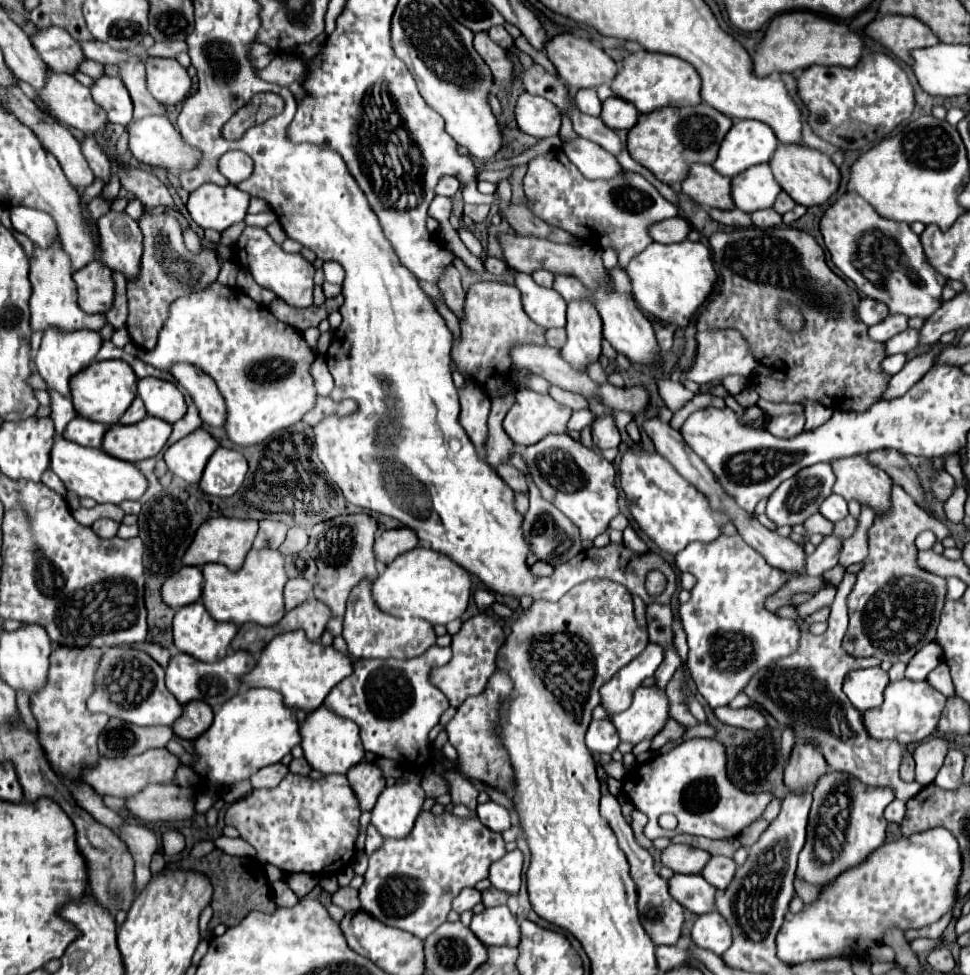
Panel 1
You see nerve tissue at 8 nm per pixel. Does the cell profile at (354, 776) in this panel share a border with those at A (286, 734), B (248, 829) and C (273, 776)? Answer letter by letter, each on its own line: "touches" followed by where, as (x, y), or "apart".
A: apart
B: touches (354, 792)
C: apart

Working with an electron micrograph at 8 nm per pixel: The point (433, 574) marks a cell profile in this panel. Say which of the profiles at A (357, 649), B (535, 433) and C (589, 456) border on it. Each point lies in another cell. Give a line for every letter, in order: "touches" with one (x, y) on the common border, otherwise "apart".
A: touches (396, 616)
B: apart
C: apart

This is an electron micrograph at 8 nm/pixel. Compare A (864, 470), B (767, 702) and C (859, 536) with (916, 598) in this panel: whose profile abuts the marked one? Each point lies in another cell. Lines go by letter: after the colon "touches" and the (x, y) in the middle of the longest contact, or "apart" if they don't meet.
A: touches (890, 503)
B: touches (847, 628)
C: touches (867, 540)

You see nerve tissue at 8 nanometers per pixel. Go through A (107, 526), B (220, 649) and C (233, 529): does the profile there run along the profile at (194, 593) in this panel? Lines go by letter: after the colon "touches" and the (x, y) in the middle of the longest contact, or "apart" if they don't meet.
A: apart
B: touches (188, 604)
C: touches (192, 565)

